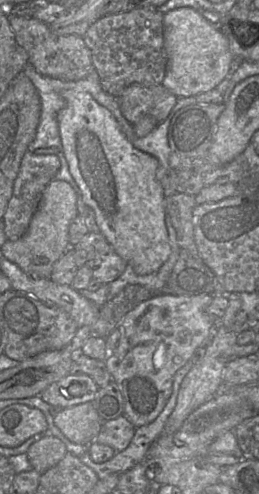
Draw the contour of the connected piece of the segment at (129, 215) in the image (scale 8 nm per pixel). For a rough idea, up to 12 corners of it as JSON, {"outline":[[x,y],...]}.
{"outline":[[67,89],[62,151],[138,275],[171,253],[159,161]]}

